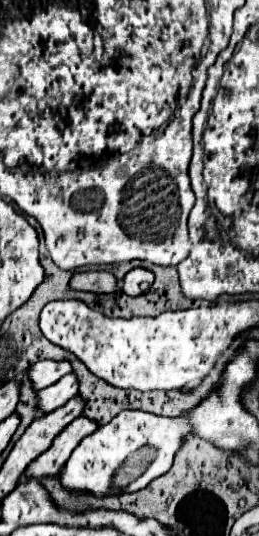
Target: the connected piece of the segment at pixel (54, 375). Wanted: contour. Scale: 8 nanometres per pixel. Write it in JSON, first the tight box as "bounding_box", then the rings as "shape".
{"bounding_box":[28,360,72,390],"shape":[[[40,360],[30,366],[28,370],[28,380],[32,390],[44,390],[52,384],[56,384],[64,374],[70,374],[72,368],[68,362],[50,362],[50,360]]]}

